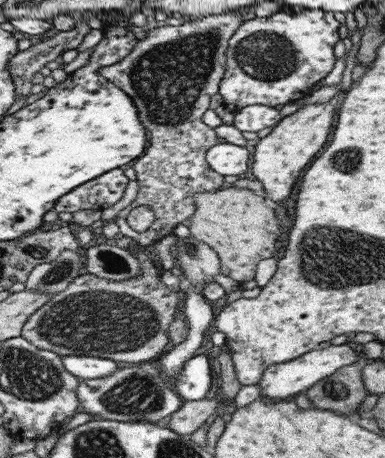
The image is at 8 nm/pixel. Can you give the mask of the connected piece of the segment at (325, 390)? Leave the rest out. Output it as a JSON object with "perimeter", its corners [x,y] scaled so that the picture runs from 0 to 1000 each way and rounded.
{"perimeter":[[[896,797],[829,828],[787,860],[823,891],[912,904],[932,891],[953,852],[943,843],[938,808],[919,797]]]}

